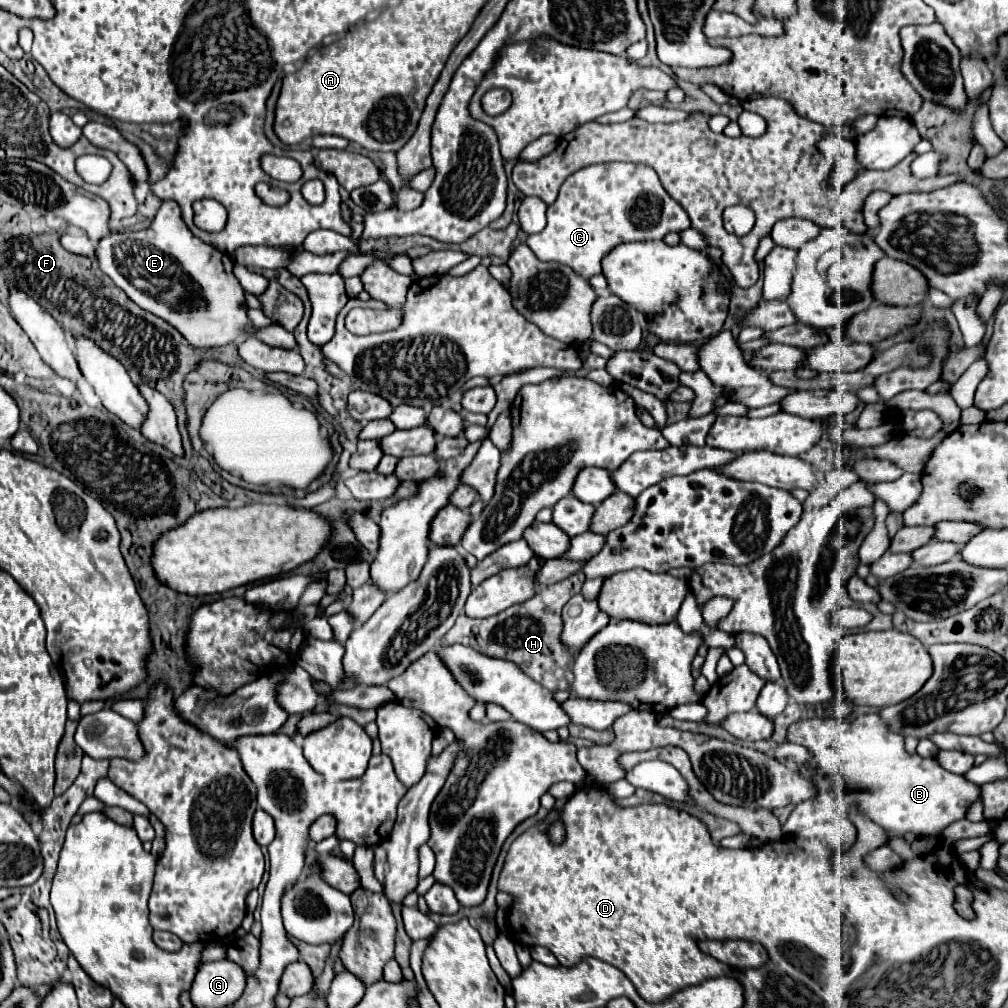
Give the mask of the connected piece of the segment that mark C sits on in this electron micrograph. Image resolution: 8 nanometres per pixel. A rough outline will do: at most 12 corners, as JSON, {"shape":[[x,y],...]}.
{"shape":[[594,164],[568,176],[526,244],[600,274],[622,242],[690,228],[654,170]]}

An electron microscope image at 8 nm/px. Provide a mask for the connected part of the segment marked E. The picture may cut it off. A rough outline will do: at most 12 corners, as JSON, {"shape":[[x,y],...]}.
{"shape":[[164,200],[96,258],[196,348],[254,328],[232,258]]}

